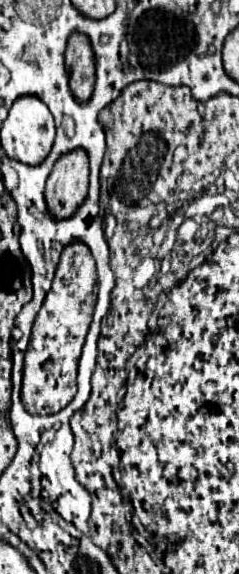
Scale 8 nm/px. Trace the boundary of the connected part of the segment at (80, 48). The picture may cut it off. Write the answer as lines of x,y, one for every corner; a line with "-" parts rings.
72,34
66,48
66,68
70,90
80,102
88,102
94,92
94,54
84,34

